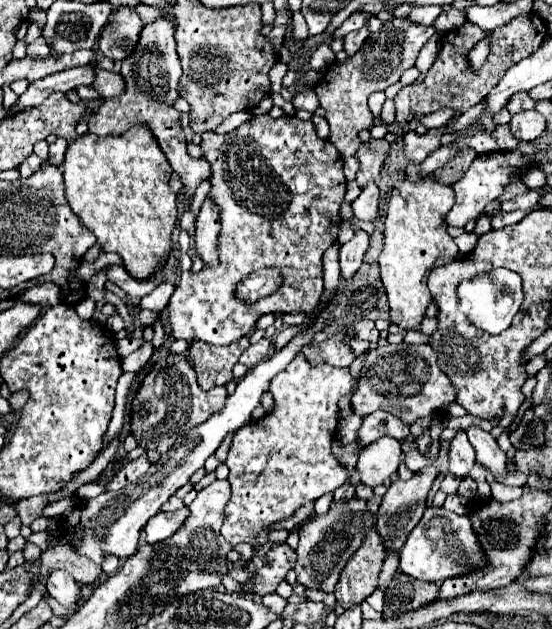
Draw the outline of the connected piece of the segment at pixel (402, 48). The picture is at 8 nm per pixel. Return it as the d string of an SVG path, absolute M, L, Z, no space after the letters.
M394 17L382 23L382 29L378 33L370 33L370 37L364 41L362 49L356 55L348 57L342 63L330 65L326 75L318 81L316 93L320 105L326 109L326 121L330 123L332 131L330 141L336 145L344 159L352 157L362 145L360 131L374 125L374 115L366 105L368 95L374 91L384 91L388 85L400 81L400 75L416 63L418 53L434 33L436 27L432 25L420 25L404 17Z

